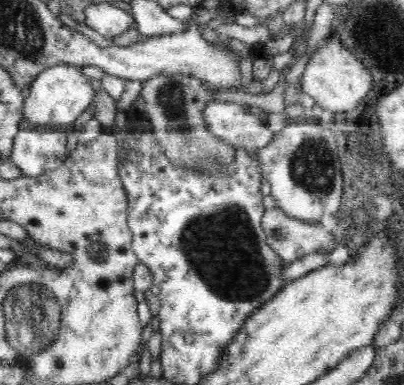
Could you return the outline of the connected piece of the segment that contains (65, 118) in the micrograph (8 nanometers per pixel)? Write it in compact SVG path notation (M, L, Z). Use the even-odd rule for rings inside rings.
M60 63L44 69L36 76L25 96L22 112L34 130L40 130L41 126L65 130L67 125L74 123L92 105L95 91L81 69L82 67Z

